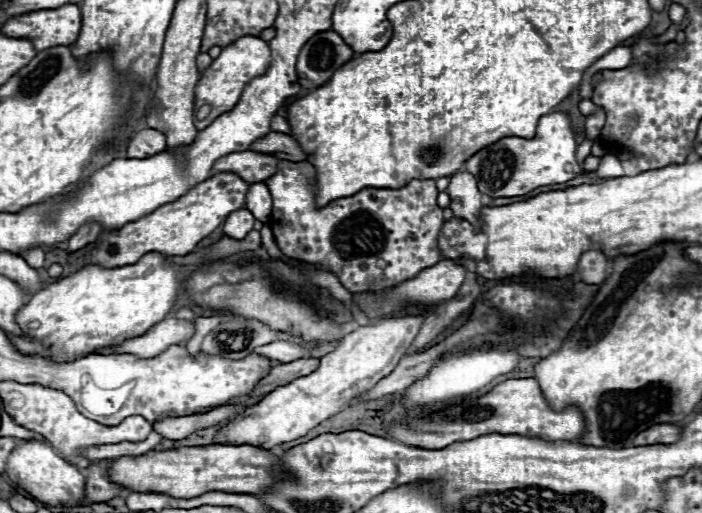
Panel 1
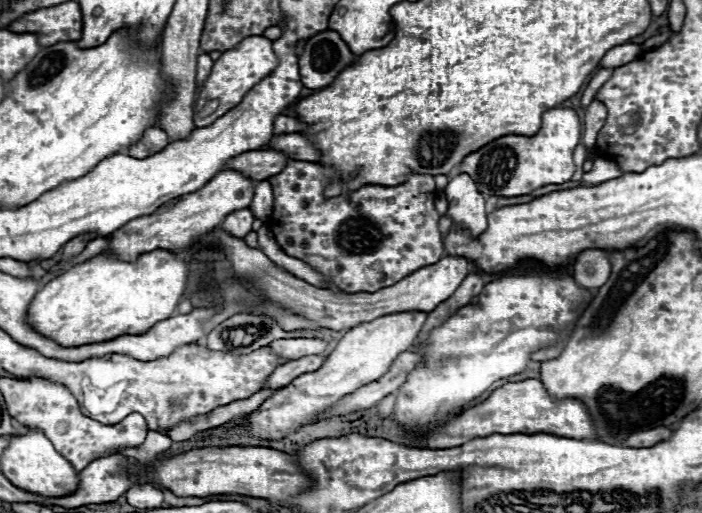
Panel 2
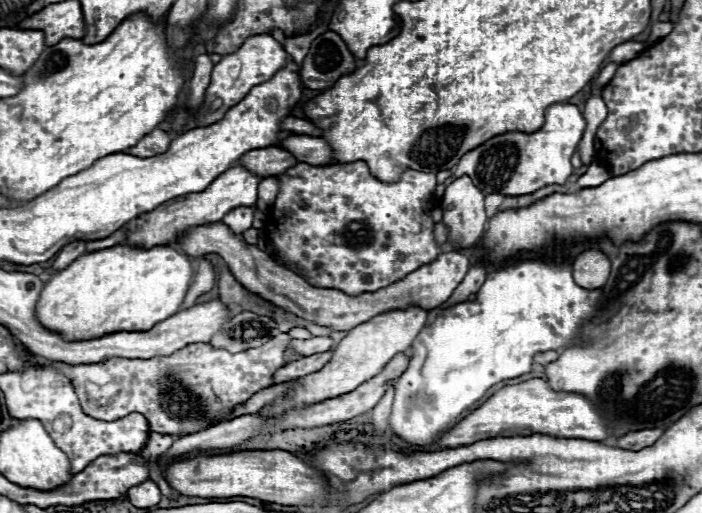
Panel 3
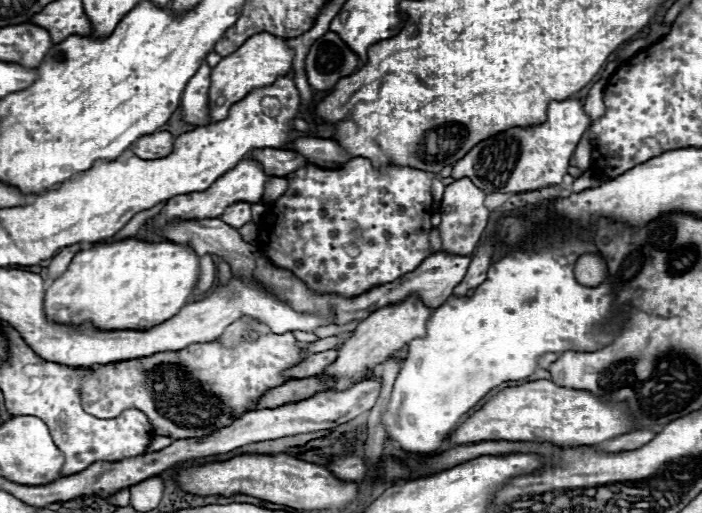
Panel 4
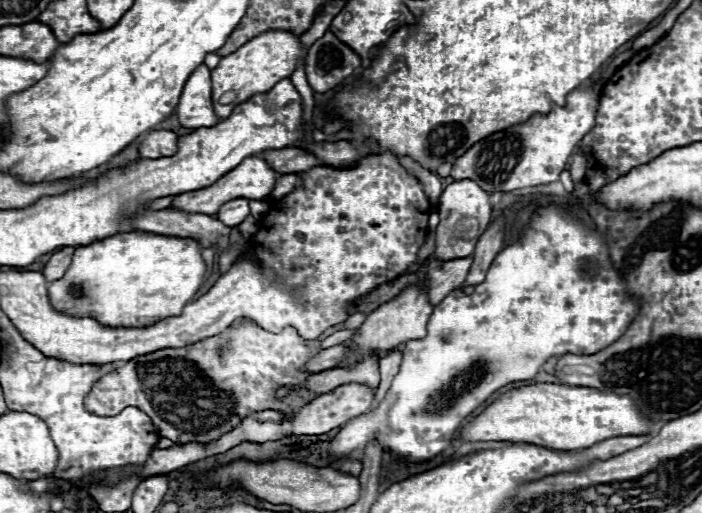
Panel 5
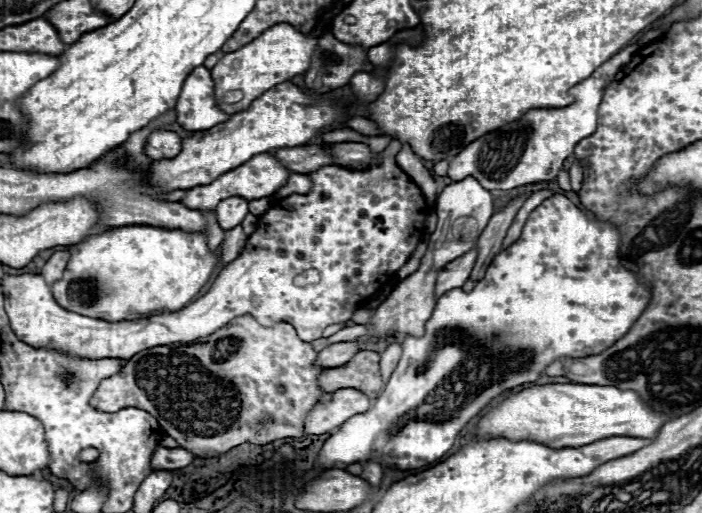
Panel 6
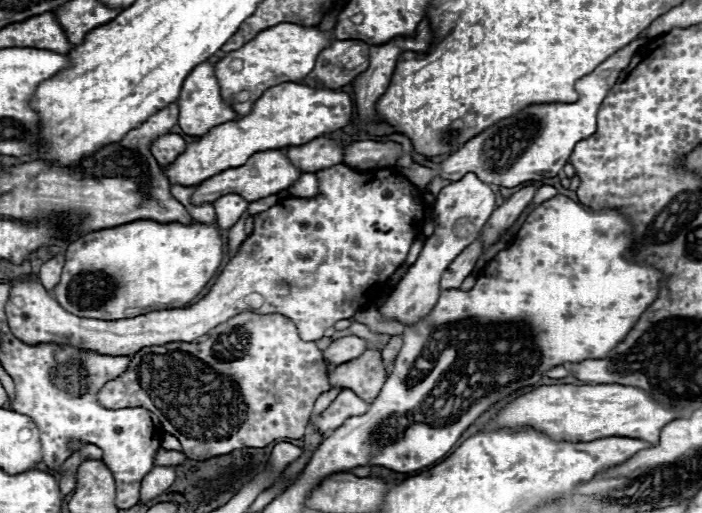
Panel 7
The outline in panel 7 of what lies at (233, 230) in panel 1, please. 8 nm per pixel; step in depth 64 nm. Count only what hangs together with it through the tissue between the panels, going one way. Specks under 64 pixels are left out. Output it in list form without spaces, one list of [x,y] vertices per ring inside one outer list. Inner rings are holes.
[[[224,194],[214,202],[214,208],[218,226],[222,230],[228,230],[244,214],[244,210],[248,208],[248,200],[244,200],[240,194]]]

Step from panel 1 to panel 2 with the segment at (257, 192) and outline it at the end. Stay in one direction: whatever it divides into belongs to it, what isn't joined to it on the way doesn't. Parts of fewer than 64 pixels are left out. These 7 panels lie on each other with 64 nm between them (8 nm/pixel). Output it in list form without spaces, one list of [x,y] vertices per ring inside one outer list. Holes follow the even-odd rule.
[[[262,180],[256,184],[254,188],[254,200],[250,204],[250,210],[254,212],[256,218],[266,220],[272,212],[272,204],[274,204],[274,194],[272,194],[272,184],[268,180]]]

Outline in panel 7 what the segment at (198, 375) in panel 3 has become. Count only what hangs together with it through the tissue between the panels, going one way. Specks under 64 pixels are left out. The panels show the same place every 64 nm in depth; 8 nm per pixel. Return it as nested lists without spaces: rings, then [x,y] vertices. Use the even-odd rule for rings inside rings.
[[[244,310],[236,316],[232,316],[230,320],[218,324],[218,328],[210,330],[206,336],[190,342],[190,344],[164,344],[164,346],[146,346],[142,350],[138,350],[130,362],[130,368],[118,376],[116,380],[110,380],[100,392],[98,392],[98,402],[104,406],[104,408],[134,408],[134,406],[142,406],[142,408],[148,408],[152,410],[158,418],[160,418],[160,424],[162,428],[176,436],[184,448],[184,454],[192,460],[208,460],[208,458],[214,458],[214,456],[220,456],[220,454],[228,454],[232,450],[238,450],[238,448],[264,448],[268,446],[270,442],[274,440],[284,440],[284,438],[302,438],[304,436],[304,430],[308,426],[308,418],[310,418],[310,412],[312,412],[312,406],[316,402],[316,398],[324,392],[328,392],[332,386],[328,382],[328,374],[326,374],[326,364],[324,364],[324,358],[322,358],[322,350],[316,346],[316,342],[304,342],[298,334],[298,328],[296,324],[286,318],[286,316],[280,316],[280,314],[254,314],[250,310]]]

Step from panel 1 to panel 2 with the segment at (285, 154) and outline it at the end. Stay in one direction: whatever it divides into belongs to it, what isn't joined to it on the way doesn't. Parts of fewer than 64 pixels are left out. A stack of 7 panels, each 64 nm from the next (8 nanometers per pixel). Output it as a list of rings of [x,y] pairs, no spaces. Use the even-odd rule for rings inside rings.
[[[282,134],[274,136],[274,140],[266,146],[284,152],[290,160],[304,160],[304,162],[320,162],[322,152],[302,134]]]

